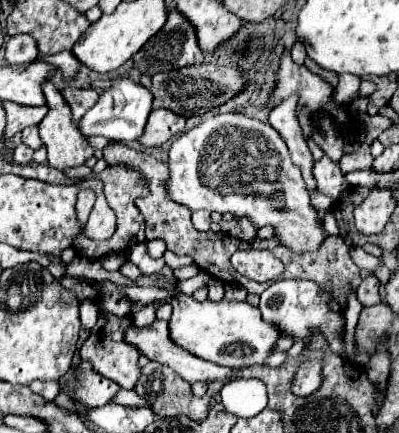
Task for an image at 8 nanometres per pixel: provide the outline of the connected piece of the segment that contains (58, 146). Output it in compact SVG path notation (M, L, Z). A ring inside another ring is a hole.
M52 81L44 83L44 95L46 95L46 105L50 107L50 113L40 121L38 129L40 129L42 143L48 147L48 165L58 171L84 165L94 155L94 149L88 145L86 137L78 131L78 127L72 123L72 113L68 103L64 101L64 97L60 95L60 91L54 87Z

